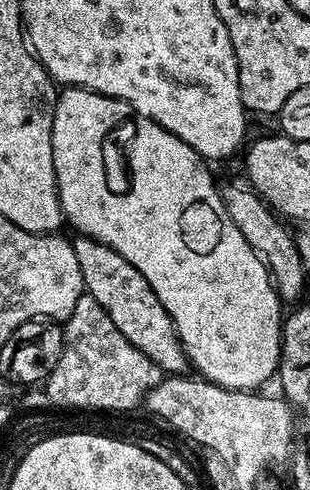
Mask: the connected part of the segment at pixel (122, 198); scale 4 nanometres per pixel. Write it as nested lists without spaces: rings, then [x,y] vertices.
[[[63,87],[58,92],[53,113],[53,169],[57,173],[57,193],[59,194],[59,204],[63,210],[63,218],[68,224],[72,223],[76,227],[79,235],[88,235],[98,243],[109,245],[117,253],[121,253],[121,257],[125,257],[125,261],[129,261],[129,265],[133,265],[133,269],[137,269],[137,273],[141,273],[141,277],[145,277],[145,281],[149,281],[153,293],[157,293],[157,301],[161,301],[161,305],[165,305],[165,309],[171,314],[171,320],[177,329],[179,340],[183,342],[188,364],[192,368],[196,367],[199,370],[196,372],[202,378],[208,379],[219,387],[228,387],[234,391],[254,392],[256,389],[262,388],[259,386],[270,375],[272,378],[278,372],[279,354],[283,348],[285,307],[275,292],[271,274],[267,272],[267,265],[249,245],[249,241],[245,241],[245,237],[241,237],[241,229],[237,229],[237,225],[233,225],[229,213],[225,213],[225,205],[223,198],[218,193],[217,182],[215,183],[214,177],[211,176],[211,171],[207,168],[210,166],[205,162],[203,156],[196,153],[189,145],[185,145],[185,141],[181,141],[181,137],[169,133],[169,129],[157,125],[152,119],[140,118],[138,120],[139,124],[136,125],[135,132],[131,135],[131,144],[127,147],[127,167],[131,170],[131,188],[128,191],[114,191],[107,184],[107,163],[103,160],[103,142],[106,141],[107,134],[118,123],[126,121],[127,115],[129,116],[127,103],[108,95],[102,95],[84,87]]]

